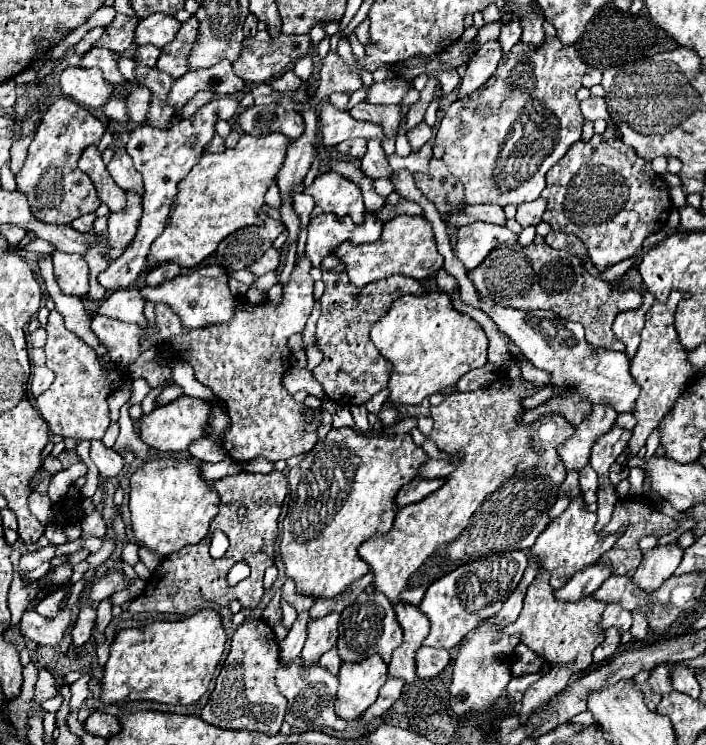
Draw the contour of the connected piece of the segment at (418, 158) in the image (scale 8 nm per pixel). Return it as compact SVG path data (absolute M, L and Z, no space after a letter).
M427 143L427 145L423 145L419 151L413 151L411 155L407 155L407 157L399 157L399 155L391 155L389 157L389 163L391 163L391 167L397 171L397 169L401 169L401 167L413 167L415 165L415 171L421 171L421 173L425 173L427 169L429 169L429 161L433 159L433 147L431 147L431 143Z

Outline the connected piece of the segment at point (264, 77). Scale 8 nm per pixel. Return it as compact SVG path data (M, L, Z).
M259 31L255 37L245 37L243 39L241 57L233 63L233 69L239 77L243 77L243 81L267 83L273 77L277 77L289 63L303 57L309 51L309 45L311 45L311 39L307 35L287 37L285 33L279 33L277 37L273 37L269 31Z

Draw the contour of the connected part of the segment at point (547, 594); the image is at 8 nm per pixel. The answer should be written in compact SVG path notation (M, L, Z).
M537 577L525 593L521 617L517 617L513 625L507 625L503 629L511 635L517 633L521 643L543 659L543 667L539 671L541 679L533 683L523 695L521 709L517 713L521 723L525 723L545 703L549 703L553 695L561 693L569 685L569 675L573 677L575 673L583 673L591 667L591 653L603 639L603 629L597 625L597 621L601 619L601 613L607 607L607 603L601 603L591 595L579 599L579 603L561 603L553 599L551 591L553 589L549 585L549 577Z

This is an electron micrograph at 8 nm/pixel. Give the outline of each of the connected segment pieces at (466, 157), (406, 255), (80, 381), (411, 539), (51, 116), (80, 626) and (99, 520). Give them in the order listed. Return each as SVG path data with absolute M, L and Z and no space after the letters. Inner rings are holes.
M545 37L541 47L531 47L519 41L501 59L495 75L481 85L481 89L451 103L435 135L435 145L445 149L443 161L463 183L465 201L469 205L495 203L505 207L507 203L519 205L535 201L541 195L545 189L545 173L567 153L569 145L581 137L583 117L575 95L581 89L581 77L585 71L587 65L579 59L575 47L561 43L557 37Z
M397 215L395 219L385 223L383 233L377 241L365 245L353 245L351 241L345 241L341 249L335 249L333 253L337 253L339 259L345 263L349 281L357 287L369 285L395 273L423 281L443 267L443 257L437 253L435 247L433 229L429 221L425 221L425 217L421 215Z
M53 309L47 321L47 367L55 373L55 381L49 391L41 393L35 399L35 407L41 417L47 421L51 433L75 439L101 439L109 427L109 395L123 387L123 381L129 381L129 371L111 363L101 365L97 353L91 345L81 341L79 335L65 327L63 315Z
M499 371L499 377L483 389L457 393L453 387L449 387L443 393L447 393L445 401L437 407L431 407L435 427L429 439L433 439L439 449L447 453L453 463L457 463L457 469L443 479L443 485L435 493L427 495L419 503L401 507L389 533L369 537L359 547L359 557L371 567L375 591L383 593L393 605L419 605L423 593L433 581L473 561L475 557L509 549L529 549L529 545L533 545L537 539L537 533L545 529L547 511L555 503L559 485L567 475L557 457L557 449L563 441L573 437L575 427L561 419L561 415L545 415L533 425L517 425L517 413L523 411L521 399L537 393L533 383L509 379L503 371Z
M67 97L57 99L43 115L37 135L29 145L25 165L17 175L17 189L29 197L29 207L39 221L57 225L71 223L85 213L93 213L101 205L93 181L77 167L77 161L89 145L97 145L101 141L103 133L105 123Z
M83 605L79 615L77 615L77 623L73 627L73 645L75 647L81 647L89 641L91 637L91 631L95 627L95 609L91 605Z
M95 509L95 511L93 511L93 515L83 517L83 521L81 521L81 529L83 529L81 539L101 537L101 535L99 535L99 531L107 531L107 525L105 525L105 521L103 521L103 517L101 517L101 511L99 511L99 509Z

